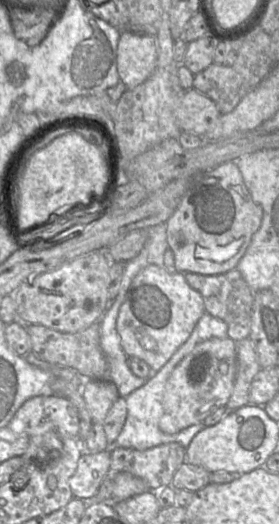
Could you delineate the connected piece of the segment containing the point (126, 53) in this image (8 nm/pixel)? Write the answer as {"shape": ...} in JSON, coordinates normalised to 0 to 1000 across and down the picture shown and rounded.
{"shape":[[[434,61],[419,94],[419,135],[452,170],[509,160],[552,135],[563,111],[559,69]]]}

